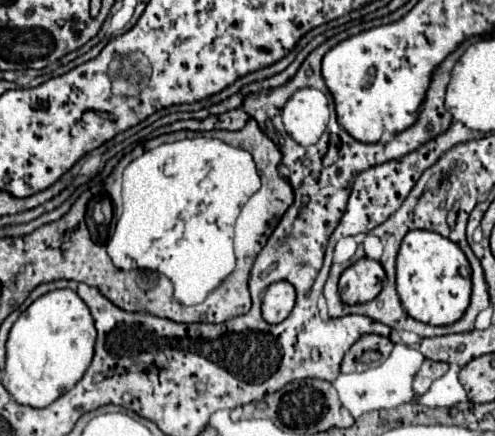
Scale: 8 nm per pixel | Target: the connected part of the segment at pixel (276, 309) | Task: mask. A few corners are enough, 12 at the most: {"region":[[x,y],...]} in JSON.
{"region":[[274,282],[262,298],[268,324],[282,322],[294,308],[290,282]]}

